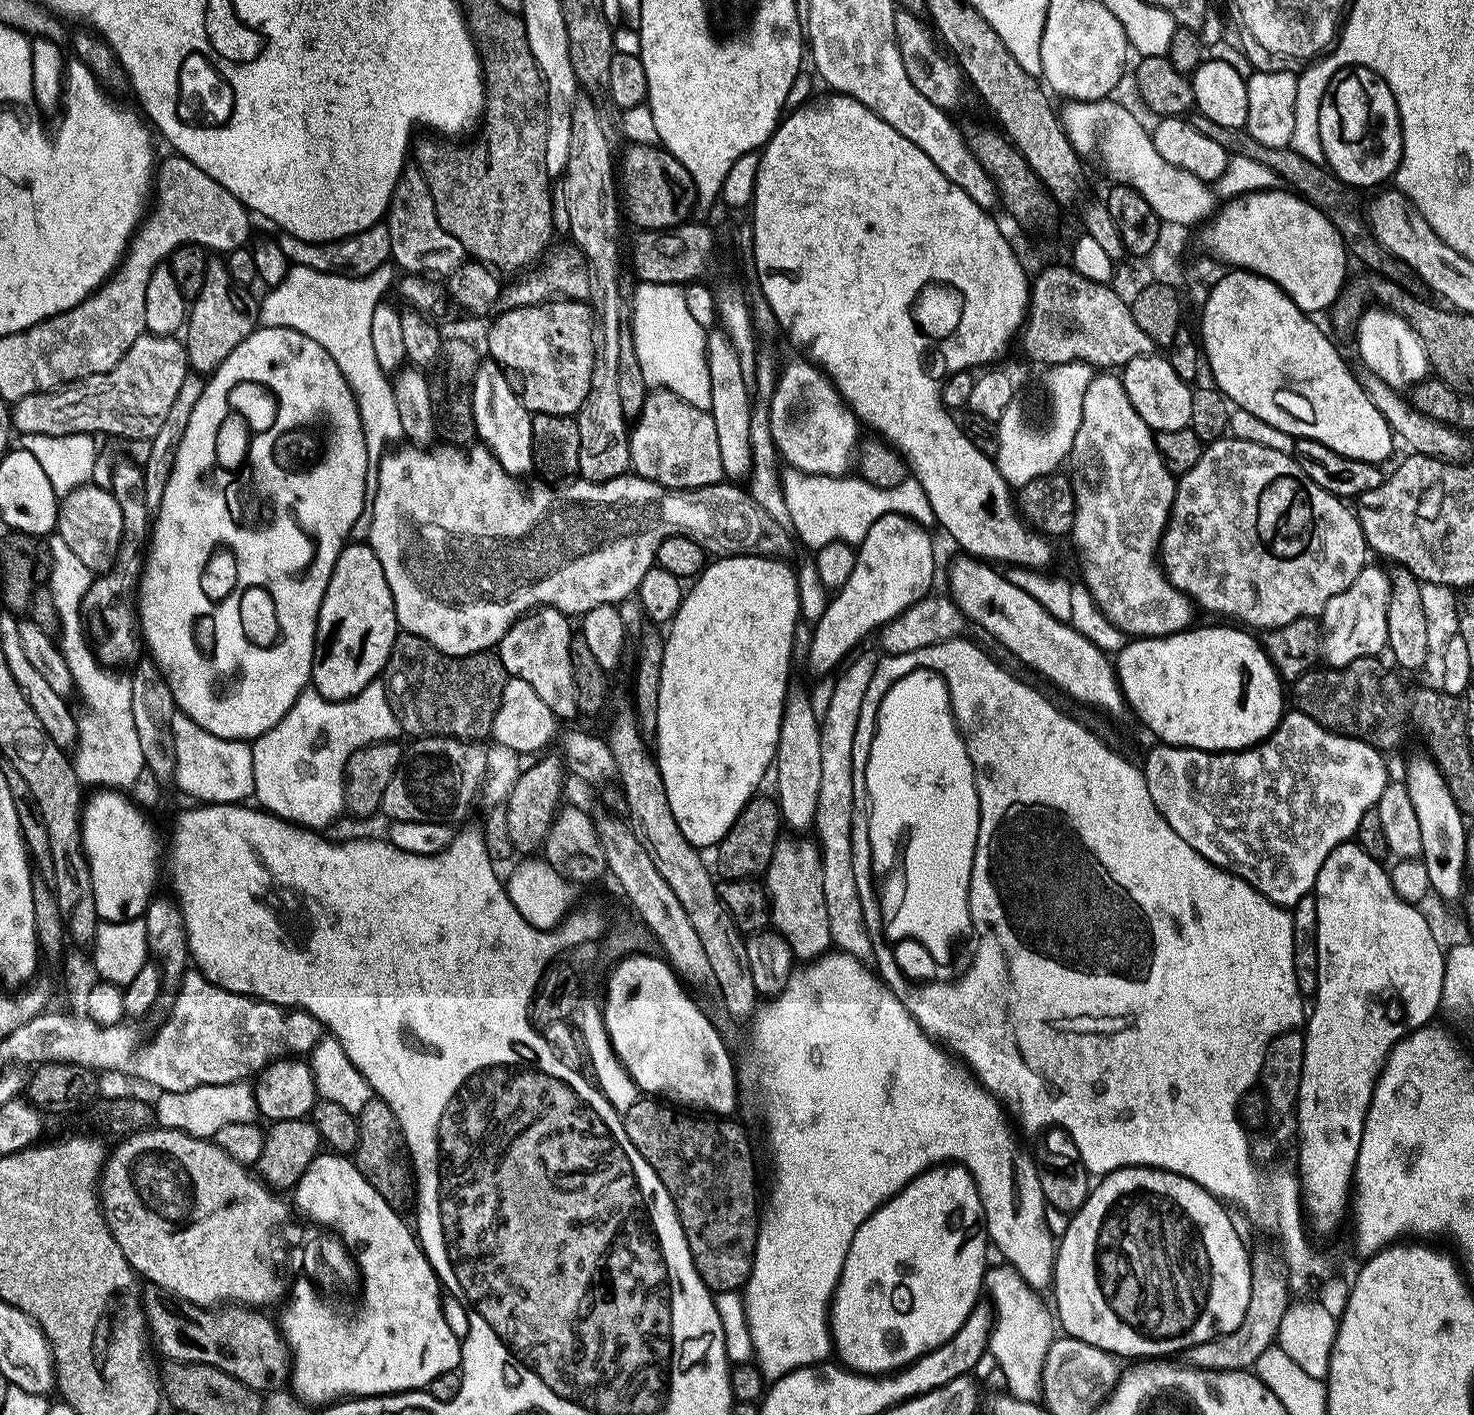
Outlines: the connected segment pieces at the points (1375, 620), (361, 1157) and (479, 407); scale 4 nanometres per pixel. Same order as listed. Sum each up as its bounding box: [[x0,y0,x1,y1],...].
[[1322,566,1392,670],[354,1098,418,1214],[472,362,535,478]]

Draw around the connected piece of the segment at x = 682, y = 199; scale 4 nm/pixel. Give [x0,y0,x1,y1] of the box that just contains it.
[618,144,698,232]

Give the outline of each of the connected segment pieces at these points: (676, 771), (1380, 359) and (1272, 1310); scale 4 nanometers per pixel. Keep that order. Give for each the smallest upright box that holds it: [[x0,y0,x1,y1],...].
[[654,556,800,850],[1358,306,1430,390],[1191,1260,1290,1373]]

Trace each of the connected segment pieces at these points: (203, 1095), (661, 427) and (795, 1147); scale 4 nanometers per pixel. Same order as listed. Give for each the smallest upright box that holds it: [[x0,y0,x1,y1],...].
[[154,1082,261,1140],[630,391,725,492],[742,950,1057,1382]]

